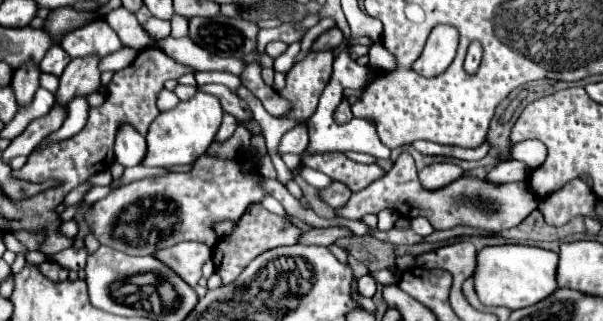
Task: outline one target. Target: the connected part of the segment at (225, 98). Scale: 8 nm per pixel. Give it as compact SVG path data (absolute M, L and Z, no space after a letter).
M202 85L202 87L198 87L198 89L202 89L204 93L212 93L214 97L218 97L220 103L222 103L222 109L224 109L226 113L234 115L236 119L246 121L246 119L252 117L248 105L246 105L240 97L236 97L228 87L224 87L224 85Z

